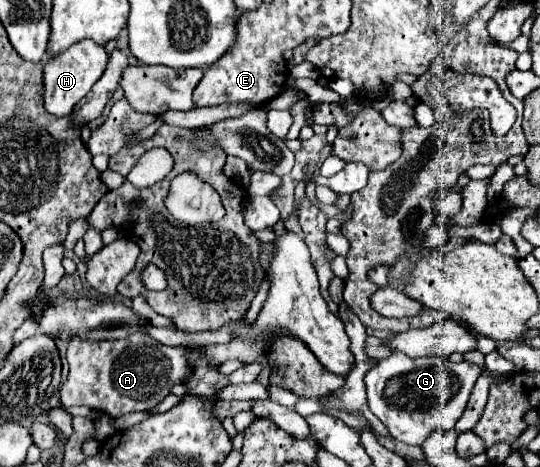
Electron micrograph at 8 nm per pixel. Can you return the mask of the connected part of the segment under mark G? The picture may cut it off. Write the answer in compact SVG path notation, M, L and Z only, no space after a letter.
M393 353L365 375L369 409L385 423L397 441L421 445L431 431L455 427L481 373L483 369L467 361L451 363L441 357L407 357L405 353Z

